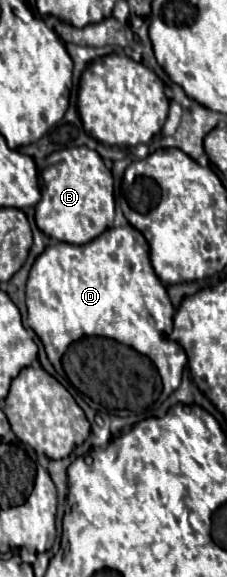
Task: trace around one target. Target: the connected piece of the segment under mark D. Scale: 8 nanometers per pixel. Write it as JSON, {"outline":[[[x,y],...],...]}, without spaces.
{"outline":[[[121,226],[121,228],[109,228],[109,232],[105,230],[101,236],[97,236],[95,240],[91,240],[89,244],[83,246],[75,246],[75,244],[67,244],[67,242],[59,242],[55,246],[49,246],[33,264],[31,272],[26,283],[26,306],[28,312],[27,325],[23,326],[30,332],[34,333],[30,336],[39,336],[49,362],[63,374],[61,368],[61,356],[65,352],[65,348],[79,340],[81,336],[107,336],[113,338],[117,342],[123,342],[131,348],[135,348],[137,352],[149,356],[153,360],[153,354],[161,354],[161,370],[165,370],[165,378],[161,378],[165,382],[165,390],[161,394],[161,398],[153,404],[154,410],[170,396],[181,384],[184,368],[188,364],[187,355],[181,345],[169,339],[169,335],[173,331],[173,319],[175,308],[171,304],[165,286],[161,284],[161,280],[155,276],[151,262],[149,262],[149,246],[143,238],[143,234],[139,230],[135,230],[133,226]]]}

